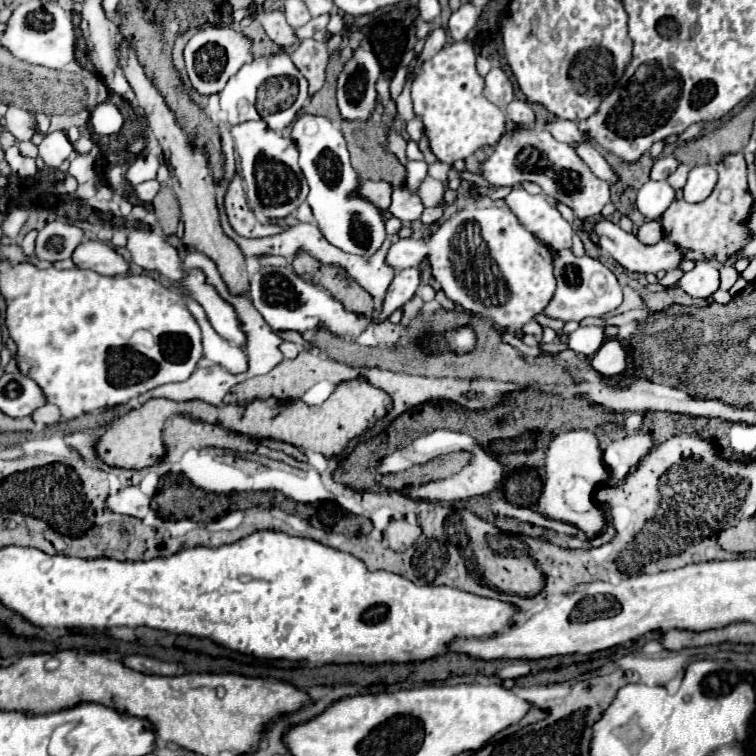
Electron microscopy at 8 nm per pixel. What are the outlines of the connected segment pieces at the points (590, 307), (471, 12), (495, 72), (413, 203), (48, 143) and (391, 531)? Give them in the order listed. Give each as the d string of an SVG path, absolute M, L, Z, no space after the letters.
M563 249L555 253L555 277L557 277L557 291L551 303L545 309L547 317L569 321L583 321L585 317L603 317L615 311L623 303L623 287L617 281L615 273L603 265L599 259L583 255L577 257L571 249Z
M471 1L463 3L461 9L451 15L449 25L447 25L453 41L463 41L467 33L477 25L477 19L479 19L479 9Z
M493 67L493 69L487 73L483 93L485 93L485 97L487 97L493 105L497 105L497 107L501 107L501 109L505 109L505 107L515 99L513 85L511 85L509 77L505 75L505 71L503 71L501 67Z
M399 187L399 189L393 191L393 203L391 203L389 211L397 219L401 219L403 223L411 223L411 221L419 219L421 213L423 213L423 209L425 207L423 207L421 197L417 193L407 191L407 187Z
M53 131L53 133L47 133L43 143L39 145L39 159L47 167L57 169L65 159L69 159L69 155L73 151L75 149L73 149L67 133L65 131Z
M413 517L391 521L387 531L385 531L389 547L393 551L409 549L419 539L419 535L421 535L421 529L419 529L419 525L417 525L417 521Z

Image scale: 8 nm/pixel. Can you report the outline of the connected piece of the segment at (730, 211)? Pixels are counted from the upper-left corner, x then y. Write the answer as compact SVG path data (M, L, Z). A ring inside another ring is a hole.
M741 153L727 155L717 165L717 185L713 193L701 203L687 203L683 199L675 199L669 209L663 213L663 239L679 245L685 257L691 261L717 261L723 267L729 259L735 259L735 253L751 241L751 231L747 229L745 221L755 207L755 197L747 185L747 167Z

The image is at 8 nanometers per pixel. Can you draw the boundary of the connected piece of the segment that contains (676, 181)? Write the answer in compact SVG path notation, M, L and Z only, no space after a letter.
M681 163L681 165L677 167L677 171L669 175L669 179L667 179L669 185L671 185L673 189L683 189L683 185L685 185L685 181L687 181L687 173L689 173L689 167Z

